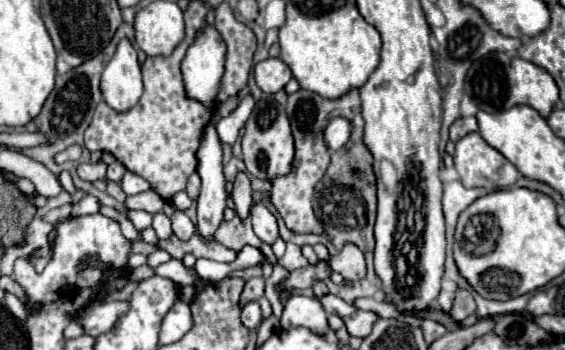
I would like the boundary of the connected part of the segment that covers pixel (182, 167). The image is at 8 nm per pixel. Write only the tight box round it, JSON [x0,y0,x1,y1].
[85,30,211,202]

